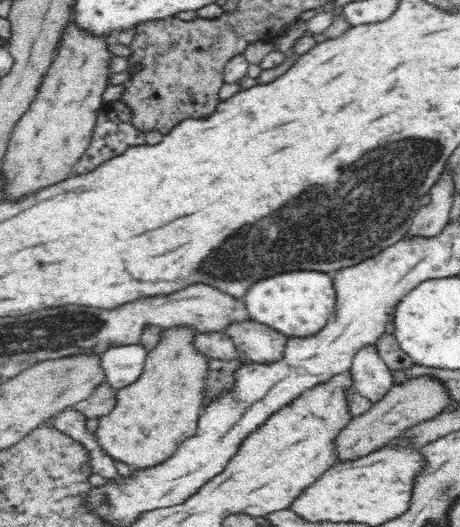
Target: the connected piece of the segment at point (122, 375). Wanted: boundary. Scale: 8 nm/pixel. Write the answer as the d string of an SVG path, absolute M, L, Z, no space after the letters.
M141 344L124 345L111 348L101 354L106 382L115 389L134 384L146 364L148 351Z

